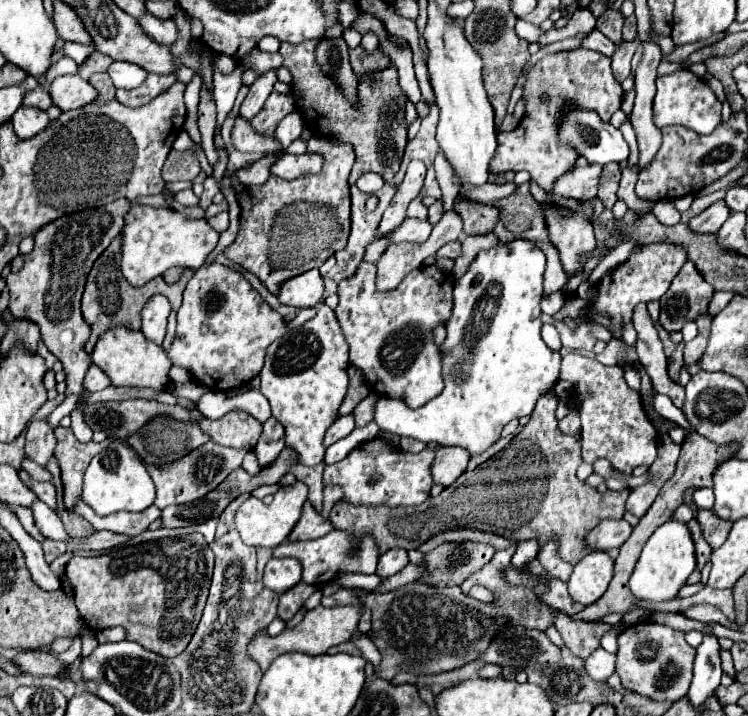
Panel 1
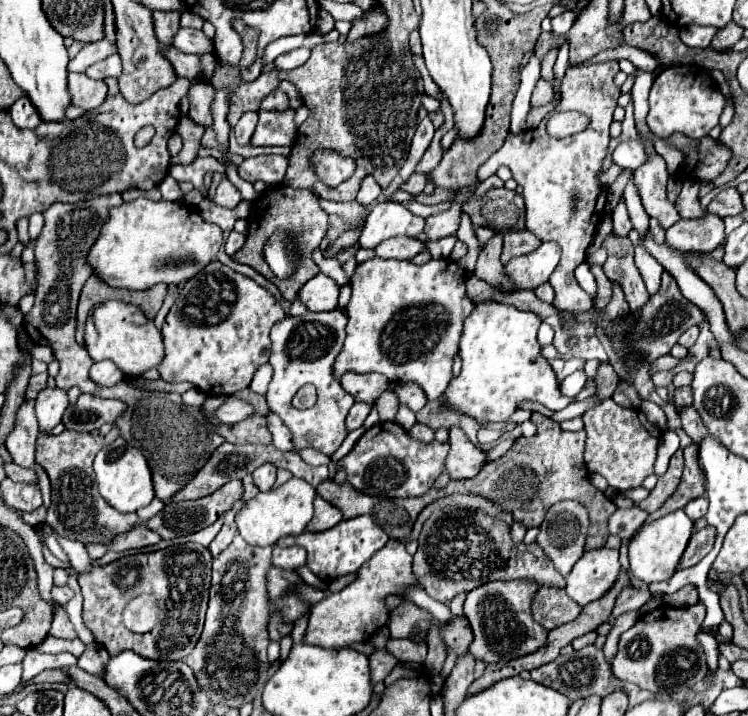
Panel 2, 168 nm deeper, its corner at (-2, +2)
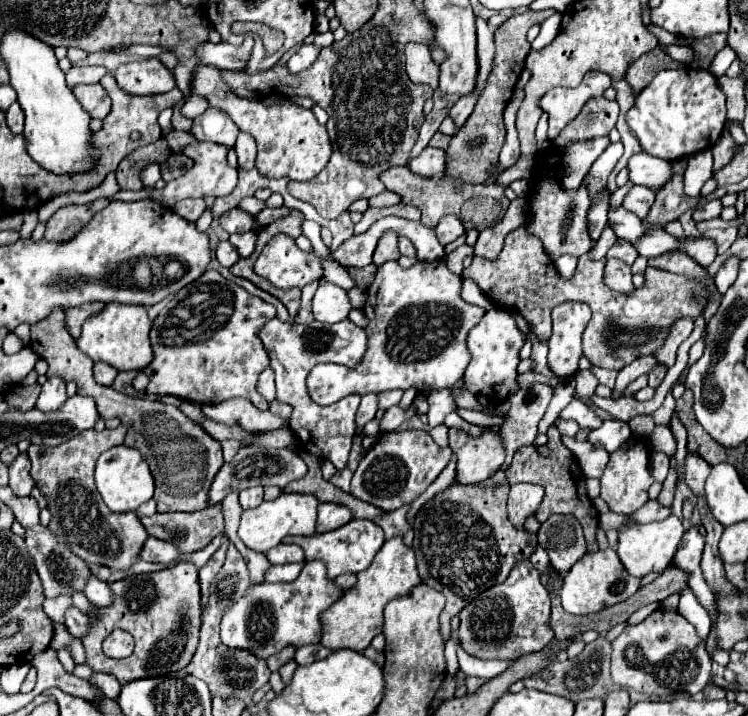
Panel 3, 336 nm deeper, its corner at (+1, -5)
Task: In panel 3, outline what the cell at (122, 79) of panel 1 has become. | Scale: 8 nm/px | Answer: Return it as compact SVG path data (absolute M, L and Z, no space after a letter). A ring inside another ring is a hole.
M79 65L79 67L73 67L67 73L67 85L75 87L79 83L99 83L103 75L107 75L105 67L99 67L99 65Z

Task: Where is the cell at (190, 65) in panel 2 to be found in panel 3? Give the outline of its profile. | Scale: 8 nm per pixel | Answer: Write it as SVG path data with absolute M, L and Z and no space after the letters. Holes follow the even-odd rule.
M199 65L195 67L191 79L191 95L201 95L209 101L211 107L219 107L227 111L233 123L255 137L257 141L257 161L261 173L289 177L295 181L309 181L315 177L331 157L331 141L327 129L317 123L315 115L309 109L301 109L291 101L281 101L277 105L267 105L265 101L253 99L237 99L229 87L225 87L219 69Z

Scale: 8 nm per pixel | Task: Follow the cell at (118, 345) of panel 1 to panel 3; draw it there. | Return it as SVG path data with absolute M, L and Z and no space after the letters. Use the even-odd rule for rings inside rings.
M107 303L105 309L87 323L83 323L81 337L77 339L77 347L91 357L95 363L103 361L117 371L143 371L153 361L153 347L149 341L151 321L147 317L147 309L143 305L123 305L123 303Z

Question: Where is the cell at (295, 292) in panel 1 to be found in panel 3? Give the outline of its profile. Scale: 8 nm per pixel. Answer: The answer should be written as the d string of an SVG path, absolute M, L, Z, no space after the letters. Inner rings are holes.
M319 283L319 289L313 297L313 315L317 321L335 323L347 319L351 311L351 303L347 299L347 291L333 283Z

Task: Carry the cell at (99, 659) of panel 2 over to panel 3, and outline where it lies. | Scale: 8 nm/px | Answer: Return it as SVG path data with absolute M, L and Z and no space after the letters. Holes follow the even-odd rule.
M93 673L87 681L95 687L99 687L109 699L117 699L117 695L121 691L121 683L113 675L107 675L107 673Z

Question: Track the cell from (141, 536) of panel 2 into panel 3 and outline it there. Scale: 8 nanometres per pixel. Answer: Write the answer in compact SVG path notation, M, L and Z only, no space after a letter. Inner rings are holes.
M149 537L139 551L139 559L143 561L155 561L155 563L173 563L179 557L179 551L175 549L173 543Z

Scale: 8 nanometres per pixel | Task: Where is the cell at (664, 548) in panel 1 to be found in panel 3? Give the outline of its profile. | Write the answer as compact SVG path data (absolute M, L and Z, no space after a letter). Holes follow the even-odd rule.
M669 515L663 521L657 523L647 523L647 525L633 525L623 531L619 531L619 549L617 555L621 563L625 565L627 573L633 577L645 577L649 573L663 573L667 565L671 565L677 547L683 537L683 523L675 517Z

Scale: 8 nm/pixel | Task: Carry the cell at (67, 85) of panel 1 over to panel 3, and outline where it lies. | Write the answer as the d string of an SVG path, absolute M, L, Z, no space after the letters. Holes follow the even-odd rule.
M95 83L95 85L75 85L73 89L77 101L83 105L83 109L87 109L87 113L95 119L105 119L109 115L111 109L111 99L107 95L107 91Z

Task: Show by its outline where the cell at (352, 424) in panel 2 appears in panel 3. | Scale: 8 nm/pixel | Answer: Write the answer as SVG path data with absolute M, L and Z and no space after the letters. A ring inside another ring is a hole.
M367 393L361 397L361 405L357 409L357 417L355 417L355 425L363 427L365 423L369 423L377 413L377 395L375 393Z

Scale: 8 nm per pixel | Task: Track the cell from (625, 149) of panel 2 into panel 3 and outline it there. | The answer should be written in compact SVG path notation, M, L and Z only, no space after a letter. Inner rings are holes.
M645 151L635 153L629 163L629 181L635 185L647 185L651 189L661 189L671 179L671 163L659 157L647 155Z

